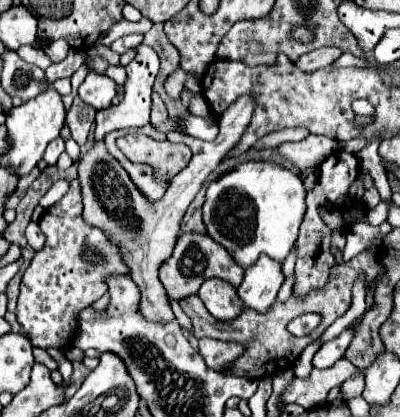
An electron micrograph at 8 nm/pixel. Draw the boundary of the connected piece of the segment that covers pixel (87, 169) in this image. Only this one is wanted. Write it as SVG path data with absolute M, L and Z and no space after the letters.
M241 95L231 103L219 121L219 139L205 143L195 137L187 137L179 131L169 131L167 139L175 143L185 143L193 151L193 159L189 165L173 177L167 193L151 201L147 199L131 181L127 171L121 167L121 163L111 157L105 149L105 143L93 143L93 147L81 157L79 161L79 179L81 179L81 191L83 191L83 219L87 225L101 229L111 243L115 243L121 251L121 257L125 265L129 267L129 277L137 283L141 291L141 301L139 301L139 311L145 319L155 321L155 323L171 323L175 321L175 315L169 307L167 293L163 291L163 283L159 283L157 269L159 265L171 257L171 251L175 247L175 241L179 237L179 225L181 219L199 193L203 181L207 175L221 163L221 159L239 143L241 135L245 133L247 125L251 123L255 109L255 97L253 95Z

